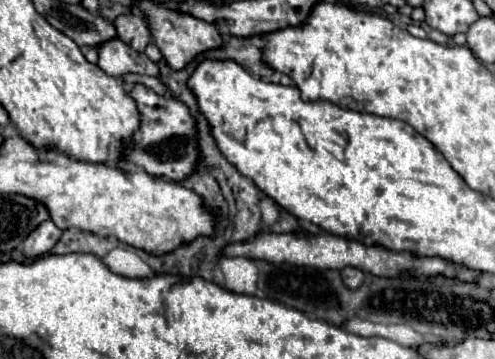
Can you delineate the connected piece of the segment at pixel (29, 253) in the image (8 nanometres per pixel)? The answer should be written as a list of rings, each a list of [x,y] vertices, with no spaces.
[[[49,219],[47,223],[41,223],[25,241],[23,241],[23,255],[27,259],[35,259],[41,257],[45,253],[49,253],[53,249],[53,245],[59,241],[61,237],[61,229]]]

